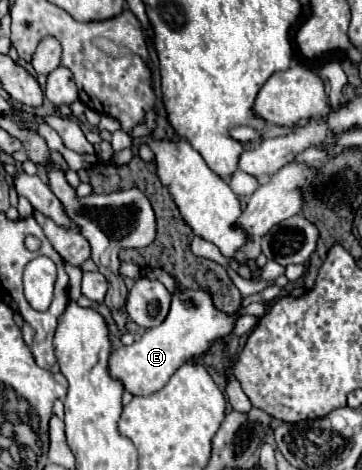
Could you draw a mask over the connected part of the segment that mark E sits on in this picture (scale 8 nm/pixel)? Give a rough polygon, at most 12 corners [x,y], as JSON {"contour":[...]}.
{"contour":[[180,289],[162,325],[110,355],[124,391],[144,397],[228,335],[234,317]]}

